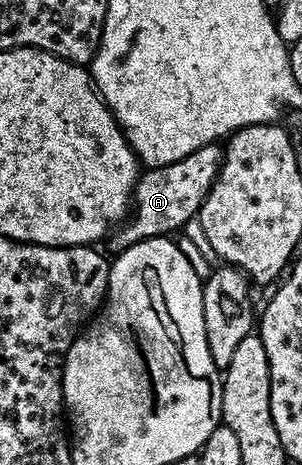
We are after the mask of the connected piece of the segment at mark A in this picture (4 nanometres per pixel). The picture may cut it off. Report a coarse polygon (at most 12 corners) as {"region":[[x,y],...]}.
{"region":[[222,146],[146,168],[131,216],[108,238],[122,253],[200,214]]}

